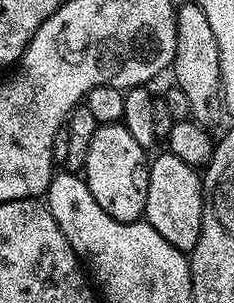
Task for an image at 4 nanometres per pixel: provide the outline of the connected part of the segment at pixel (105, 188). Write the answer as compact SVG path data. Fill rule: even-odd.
M117 122L101 124L93 132L93 140L89 140L89 152L85 156L81 174L87 183L89 192L93 192L93 200L97 200L97 204L101 204L101 208L105 208L105 212L109 212L109 216L113 216L113 220L137 222L144 217L149 172L148 151L143 150L141 144L137 144L137 140L133 140L133 136L129 136L129 132L122 124Z

